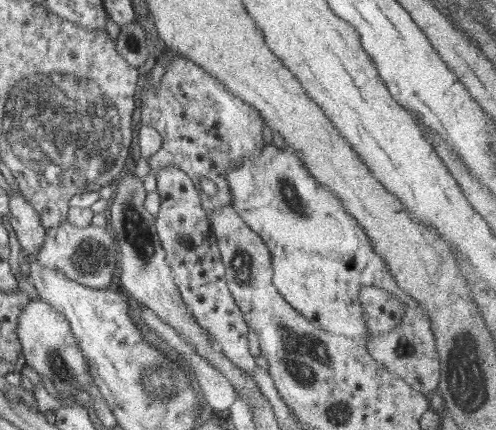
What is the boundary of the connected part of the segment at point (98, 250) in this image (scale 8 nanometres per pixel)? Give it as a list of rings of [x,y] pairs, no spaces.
[[[66,222],[58,227],[47,228],[46,239],[42,241],[35,260],[42,267],[62,272],[68,279],[78,282],[79,285],[106,290],[121,260],[115,245],[116,241],[107,230],[98,230],[90,225],[80,228]]]

